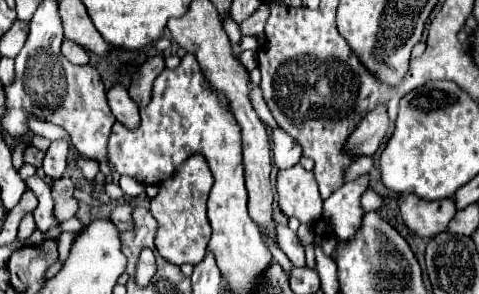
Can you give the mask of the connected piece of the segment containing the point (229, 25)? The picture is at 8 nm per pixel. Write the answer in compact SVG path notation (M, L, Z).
M229 16L223 21L223 27L231 41L232 49L234 49L236 57L240 58L242 53L242 49L240 47L242 33L239 25Z

